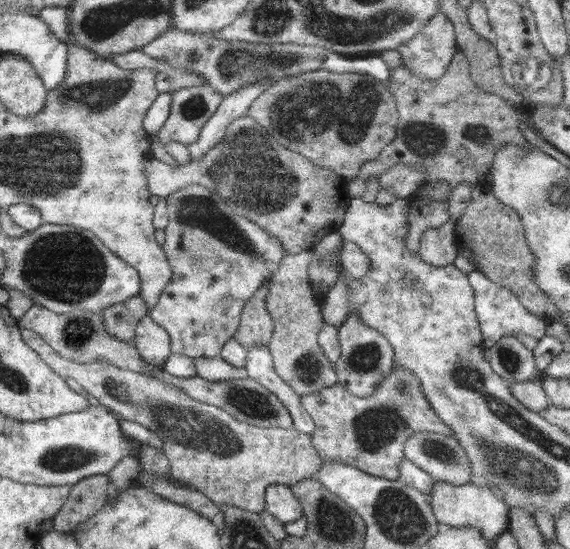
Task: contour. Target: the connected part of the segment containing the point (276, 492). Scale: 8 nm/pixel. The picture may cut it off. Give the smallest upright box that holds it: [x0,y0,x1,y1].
[264,484,303,523]

